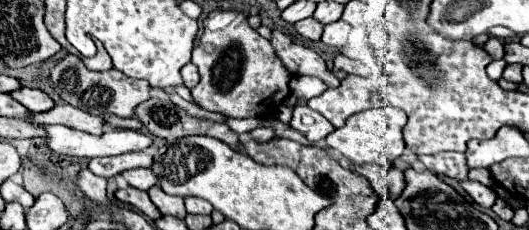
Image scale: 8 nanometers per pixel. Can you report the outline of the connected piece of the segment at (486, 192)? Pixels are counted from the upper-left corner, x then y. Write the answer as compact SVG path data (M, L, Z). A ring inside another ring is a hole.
M462 181L460 183L462 185L462 189L480 205L480 207L492 207L494 205L494 201L496 201L496 193L490 189L490 187L486 187L486 185L482 185L482 183L476 183L476 181Z

